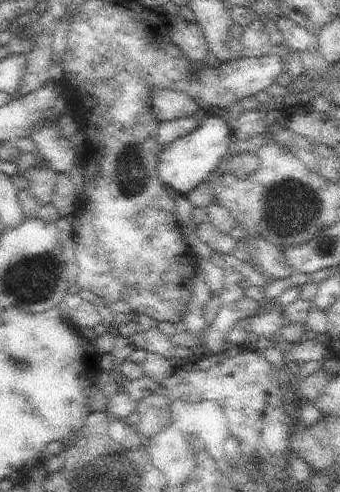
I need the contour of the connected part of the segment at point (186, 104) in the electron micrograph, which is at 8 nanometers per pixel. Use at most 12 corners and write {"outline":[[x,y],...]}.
{"outline":[[178,90],[153,99],[160,122],[195,116],[201,107]]}

